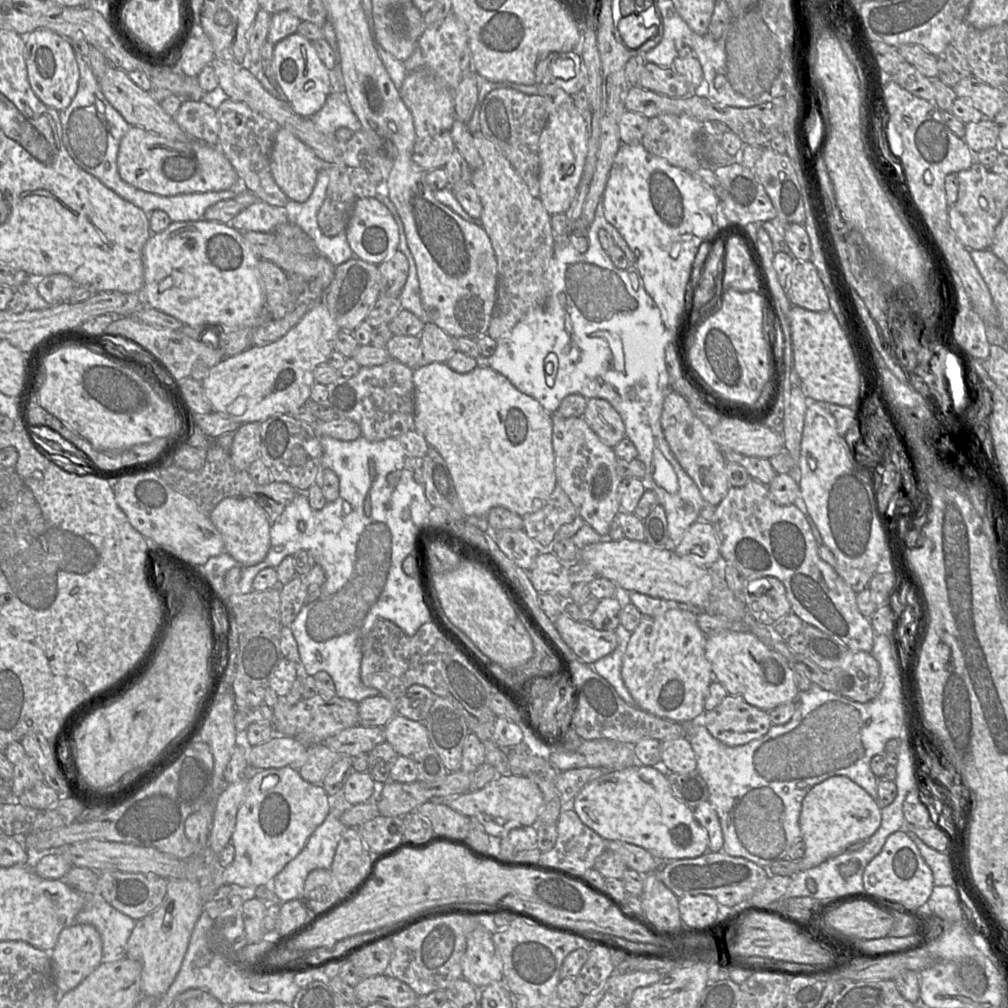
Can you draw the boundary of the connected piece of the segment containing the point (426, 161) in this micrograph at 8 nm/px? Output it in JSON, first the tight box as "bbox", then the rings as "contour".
{"bbox":[412,131,456,172],"contour":[[[449,131],[416,139],[412,159],[425,172],[444,167],[456,149]]]}

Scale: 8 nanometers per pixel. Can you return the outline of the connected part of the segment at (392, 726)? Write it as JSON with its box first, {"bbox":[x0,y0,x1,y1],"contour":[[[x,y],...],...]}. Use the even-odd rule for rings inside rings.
{"bbox":[384,714,430,757],"contour":[[[399,714],[384,726],[384,732],[385,742],[389,743],[399,756],[411,757],[414,752],[430,745],[424,724]]]}

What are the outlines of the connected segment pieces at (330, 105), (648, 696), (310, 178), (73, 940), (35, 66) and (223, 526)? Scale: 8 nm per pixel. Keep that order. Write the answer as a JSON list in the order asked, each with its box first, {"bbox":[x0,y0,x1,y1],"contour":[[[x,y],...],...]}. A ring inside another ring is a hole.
[{"bbox":[311,91,362,138],"contour":[[[331,91],[322,108],[311,116],[311,120],[328,138],[335,138],[335,132],[339,128],[347,128],[353,132],[362,129],[345,92]]]},{"bbox":[621,608,713,723],"contour":[[[673,608],[658,616],[642,615],[621,666],[622,679],[636,705],[677,723],[701,721],[707,690],[713,681],[711,665],[705,657],[706,638],[697,626],[697,614],[689,610]]]},{"bbox":[270,127,321,203],"contour":[[[280,127],[270,155],[272,177],[289,200],[302,203],[311,195],[321,162],[290,130]]]},{"bbox":[49,924,102,994],"contour":[[[72,924],[64,928],[54,949],[49,952],[53,980],[60,994],[76,988],[102,963],[102,939],[98,930],[91,924]]]},{"bbox":[22,29,79,110],"contour":[[[37,29],[22,36],[28,81],[33,92],[46,106],[64,110],[72,102],[79,83],[79,68],[70,40],[48,29]]]},{"bbox":[209,497,271,566],"contour":[[[228,497],[221,500],[209,514],[221,533],[225,552],[245,566],[262,562],[270,550],[271,523],[265,510],[252,498]]]}]

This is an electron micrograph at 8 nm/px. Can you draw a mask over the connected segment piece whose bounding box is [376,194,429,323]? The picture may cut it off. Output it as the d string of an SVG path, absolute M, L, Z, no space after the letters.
M377 194L376 199L388 208L395 222L397 223L399 229L398 250L401 251L406 256L409 264L408 277L399 295L401 307L411 311L423 323L428 323L429 317L425 312L425 309L423 308L421 302L421 293L420 293L419 281L417 276L416 264L407 245L403 222L401 218L397 216L397 213L393 208L394 206L391 205L390 200L388 198Z

